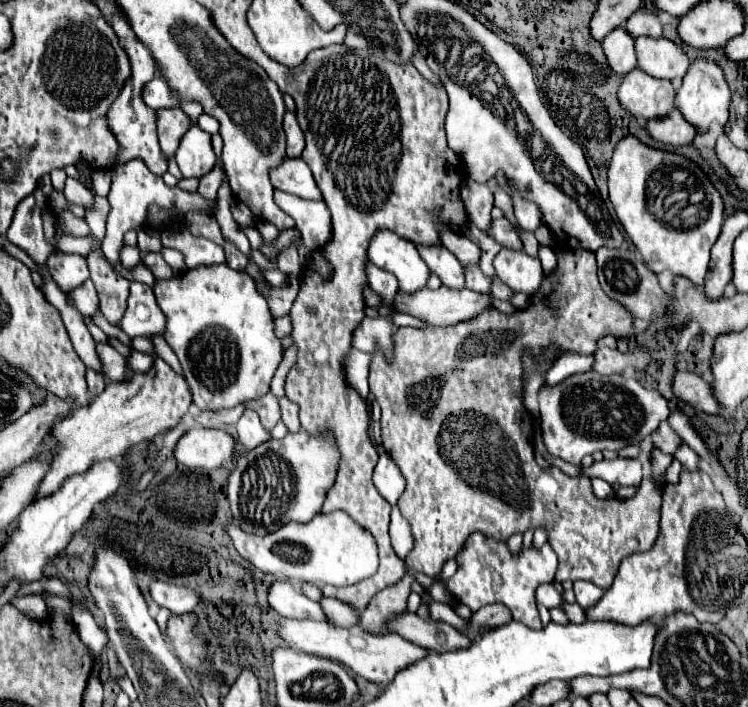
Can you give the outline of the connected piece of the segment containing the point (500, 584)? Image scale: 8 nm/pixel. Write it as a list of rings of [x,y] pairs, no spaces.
[[[473,534],[455,560],[459,562],[459,570],[445,584],[457,602],[469,606],[471,612],[477,612],[487,604],[505,604],[511,610],[513,620],[537,630],[541,628],[535,590],[541,584],[555,582],[557,570],[557,556],[549,544],[545,544],[541,550],[521,550],[521,554],[515,558],[505,542],[485,538],[483,534]]]

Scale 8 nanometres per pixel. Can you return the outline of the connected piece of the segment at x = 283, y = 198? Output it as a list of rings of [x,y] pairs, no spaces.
[[[281,190],[275,192],[275,200],[283,208],[283,212],[287,212],[295,220],[297,230],[301,232],[303,244],[307,248],[315,250],[315,248],[323,248],[327,244],[333,230],[331,230],[329,208],[323,200],[309,202],[309,200],[301,200],[297,196],[285,194]]]

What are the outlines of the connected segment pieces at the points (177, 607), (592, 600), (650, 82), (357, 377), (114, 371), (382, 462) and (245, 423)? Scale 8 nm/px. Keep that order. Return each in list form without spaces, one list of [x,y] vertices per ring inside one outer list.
[[[151,582],[149,592],[151,592],[151,598],[159,606],[169,608],[173,614],[193,612],[201,604],[201,598],[193,590],[183,588],[183,586],[175,586],[169,582]]]
[[[577,580],[573,582],[573,592],[575,592],[575,600],[581,608],[591,608],[599,602],[599,598],[603,596],[603,590],[597,588],[595,584],[591,582],[585,582],[585,580]]]
[[[635,68],[623,78],[617,100],[633,118],[651,120],[669,114],[675,92],[669,80],[657,80]]]
[[[349,352],[349,356],[345,356],[345,362],[341,362],[341,368],[345,372],[345,382],[351,384],[351,388],[363,400],[369,396],[369,384],[367,384],[369,364],[371,356],[361,356],[361,352]]]
[[[97,344],[97,354],[103,362],[103,370],[105,374],[111,378],[111,380],[125,380],[129,378],[133,372],[129,370],[127,366],[127,360],[113,348],[113,346],[107,346],[107,344]]]
[[[382,448],[379,451],[379,459],[373,470],[373,484],[379,490],[379,494],[391,504],[395,506],[399,496],[405,490],[405,478],[401,474],[401,470],[397,468],[397,464],[391,460],[391,457]]]
[[[249,408],[243,412],[243,416],[239,418],[239,422],[235,426],[237,426],[237,434],[239,434],[239,440],[245,446],[245,450],[253,450],[271,438],[265,432],[265,428],[261,426],[257,412],[253,412]]]

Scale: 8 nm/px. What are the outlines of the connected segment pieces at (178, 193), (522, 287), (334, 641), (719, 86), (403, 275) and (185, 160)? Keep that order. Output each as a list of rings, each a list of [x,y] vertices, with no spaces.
[[[131,160],[129,164],[125,166],[119,166],[115,168],[113,172],[113,182],[111,182],[111,190],[109,190],[109,204],[111,204],[111,210],[109,210],[109,216],[107,216],[107,234],[102,241],[102,251],[105,257],[111,261],[111,263],[120,263],[119,249],[123,245],[123,234],[131,228],[139,230],[139,228],[145,228],[147,226],[147,206],[149,204],[159,204],[163,208],[177,208],[177,210],[209,210],[213,212],[215,210],[215,202],[209,202],[205,198],[201,198],[199,194],[189,194],[181,188],[167,188],[163,184],[163,180],[155,174],[151,174],[147,170],[147,166],[141,162],[141,160]]]
[[[501,248],[493,260],[493,268],[503,284],[507,284],[513,292],[523,292],[527,296],[537,292],[545,276],[539,258],[509,248]]]
[[[281,618],[279,626],[277,626],[277,634],[285,642],[285,646],[289,646],[293,650],[307,652],[307,654],[317,654],[317,656],[335,660],[341,666],[353,670],[357,676],[363,676],[365,680],[377,682],[377,684],[391,682],[393,676],[401,668],[405,668],[405,664],[415,664],[417,660],[421,660],[421,656],[427,654],[425,648],[419,648],[419,646],[407,642],[405,638],[401,638],[395,632],[375,636],[375,634],[365,632],[361,626],[335,628],[335,626],[327,624],[327,622]]]
[[[695,60],[683,78],[681,90],[677,92],[677,108],[683,114],[683,118],[695,128],[697,134],[705,134],[713,122],[717,122],[719,126],[727,124],[729,100],[729,86],[723,78],[721,68],[709,60]]]
[[[389,230],[373,234],[367,248],[369,262],[397,276],[401,292],[415,292],[427,284],[429,268],[409,240],[401,240]]]
[[[191,126],[179,142],[175,160],[183,178],[205,176],[205,172],[209,172],[209,168],[213,168],[213,164],[217,162],[211,148],[211,136],[199,126]]]

